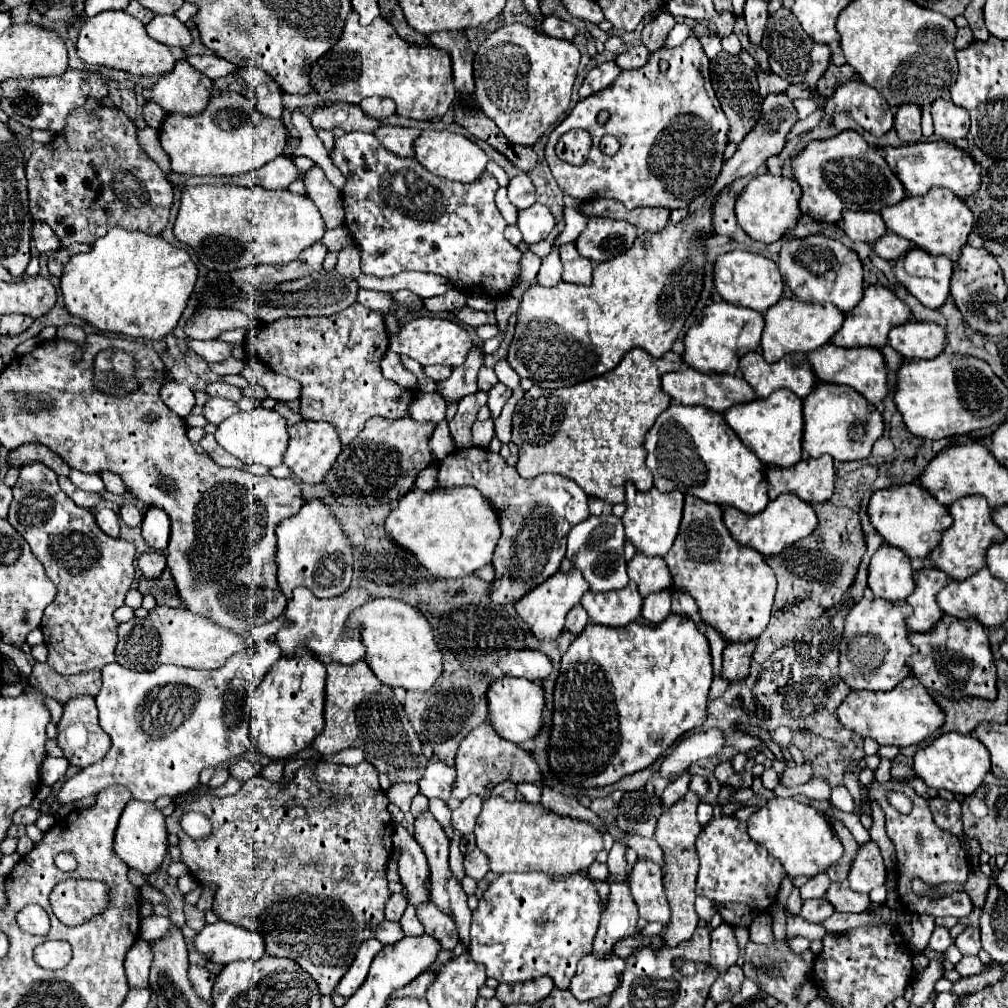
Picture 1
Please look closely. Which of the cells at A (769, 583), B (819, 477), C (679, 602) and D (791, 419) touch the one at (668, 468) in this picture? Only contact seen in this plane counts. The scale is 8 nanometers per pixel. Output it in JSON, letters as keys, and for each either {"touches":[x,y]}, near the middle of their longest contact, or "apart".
{"A":{"touches":[705,500]},"B":{"touches":[766,483]},"C":"apart","D":{"touches":[741,441]}}

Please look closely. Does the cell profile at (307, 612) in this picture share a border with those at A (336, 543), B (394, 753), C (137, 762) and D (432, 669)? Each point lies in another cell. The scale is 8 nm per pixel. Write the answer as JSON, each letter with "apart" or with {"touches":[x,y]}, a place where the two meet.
{"A":{"touches":[314,595]},"B":{"touches":[344,664]},"C":{"touches":[282,625]},"D":{"touches":[356,630]}}

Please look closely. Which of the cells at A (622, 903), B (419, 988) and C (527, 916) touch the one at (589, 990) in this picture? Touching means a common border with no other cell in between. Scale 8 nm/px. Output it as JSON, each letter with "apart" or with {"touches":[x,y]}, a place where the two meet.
{"A":{"touches":[598,957]},"B":"apart","C":{"touches":[576,967]}}

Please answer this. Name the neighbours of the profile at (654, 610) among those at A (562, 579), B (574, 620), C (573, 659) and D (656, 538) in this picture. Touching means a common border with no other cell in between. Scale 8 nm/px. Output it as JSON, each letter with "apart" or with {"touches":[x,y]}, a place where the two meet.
{"A":"apart","B":"apart","C":{"touches":[655,624]},"D":"apart"}

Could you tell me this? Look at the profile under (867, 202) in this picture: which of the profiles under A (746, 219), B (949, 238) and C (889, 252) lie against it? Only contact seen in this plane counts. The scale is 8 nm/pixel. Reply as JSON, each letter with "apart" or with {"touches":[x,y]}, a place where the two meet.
{"A":{"touches":[800,193]},"B":{"touches":[892,204]},"C":"apart"}

